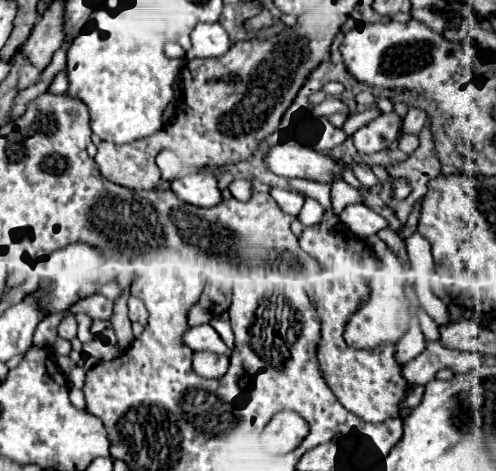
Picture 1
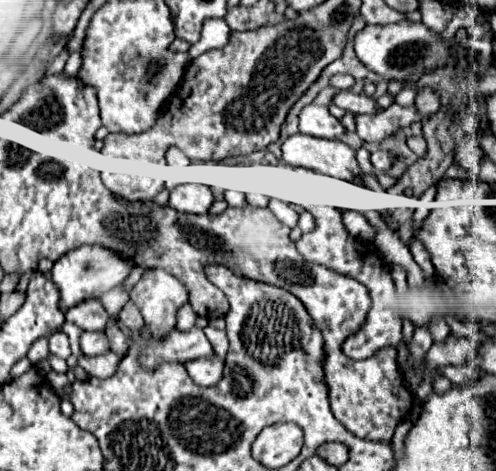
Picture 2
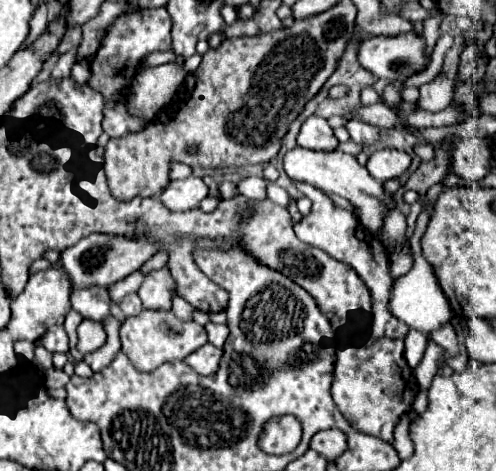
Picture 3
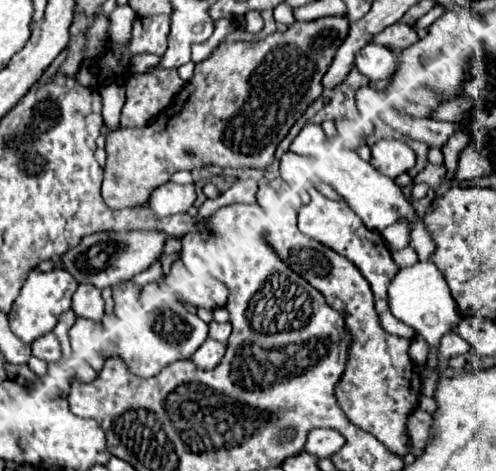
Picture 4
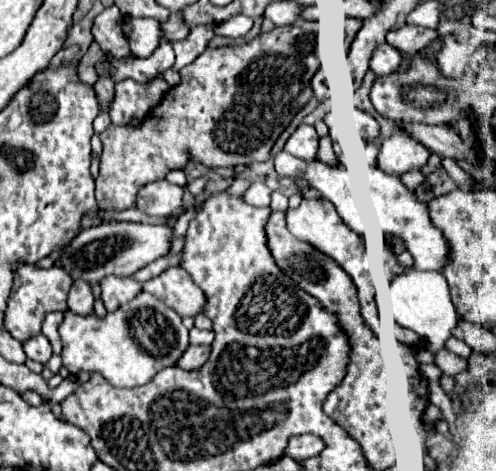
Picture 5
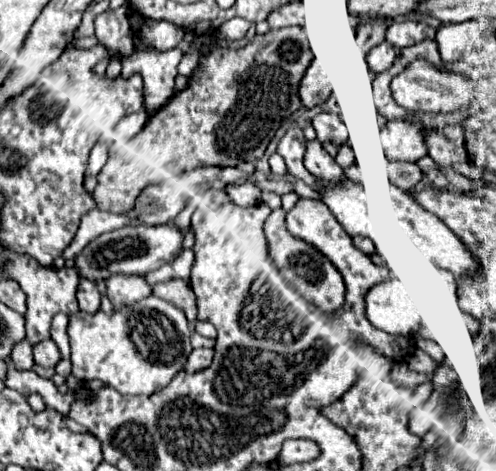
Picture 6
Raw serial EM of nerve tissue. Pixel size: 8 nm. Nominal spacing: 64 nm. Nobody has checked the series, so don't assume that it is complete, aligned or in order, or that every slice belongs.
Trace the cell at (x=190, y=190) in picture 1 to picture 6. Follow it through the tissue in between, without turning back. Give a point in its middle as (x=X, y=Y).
(x=160, y=204)

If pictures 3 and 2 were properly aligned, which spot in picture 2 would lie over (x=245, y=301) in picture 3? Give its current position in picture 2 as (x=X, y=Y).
(x=244, y=308)

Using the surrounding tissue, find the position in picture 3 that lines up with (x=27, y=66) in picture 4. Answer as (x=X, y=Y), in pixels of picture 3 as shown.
(x=31, y=63)

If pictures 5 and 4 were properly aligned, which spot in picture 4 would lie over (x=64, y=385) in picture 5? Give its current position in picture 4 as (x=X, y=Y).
(x=77, y=380)

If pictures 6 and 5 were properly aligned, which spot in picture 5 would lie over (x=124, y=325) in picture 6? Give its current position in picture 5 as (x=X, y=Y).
(x=116, y=322)

